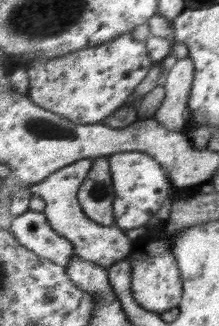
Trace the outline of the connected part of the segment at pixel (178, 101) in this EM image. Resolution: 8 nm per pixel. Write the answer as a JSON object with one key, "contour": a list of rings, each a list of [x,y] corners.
{"contour":[[[189,57],[177,59],[167,74],[165,97],[154,118],[166,129],[180,132],[187,121],[187,101],[194,77],[194,64]]]}

